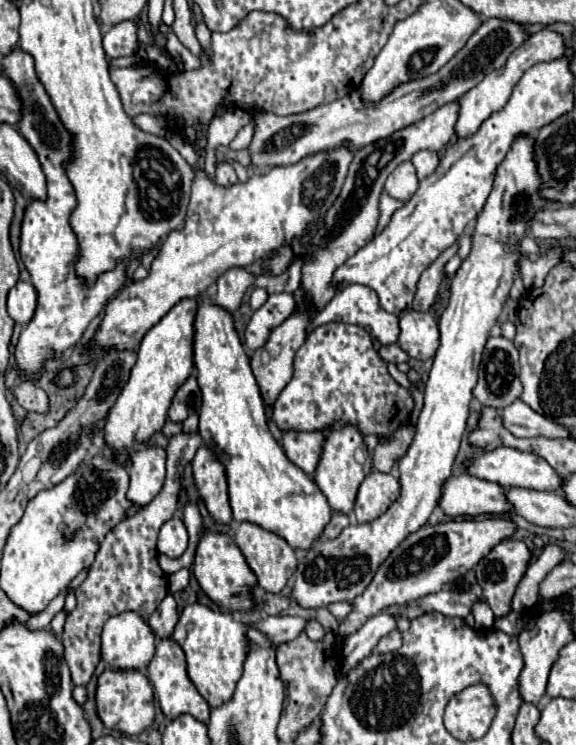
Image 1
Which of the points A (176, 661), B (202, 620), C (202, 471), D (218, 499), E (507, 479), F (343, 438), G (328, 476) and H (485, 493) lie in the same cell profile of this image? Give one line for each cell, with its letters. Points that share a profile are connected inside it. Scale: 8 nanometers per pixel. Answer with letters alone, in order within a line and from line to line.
A
B
C D
E
F G
H

